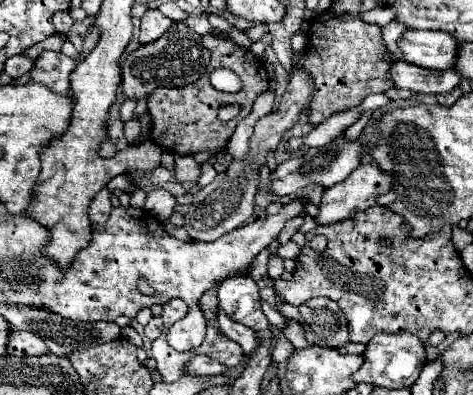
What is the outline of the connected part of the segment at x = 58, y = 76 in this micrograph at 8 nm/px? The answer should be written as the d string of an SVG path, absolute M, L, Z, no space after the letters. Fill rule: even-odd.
M43 52L35 60L35 68L31 70L31 80L45 84L53 92L67 94L71 90L69 74L77 64L79 60L71 60L63 52Z

